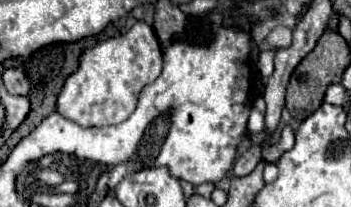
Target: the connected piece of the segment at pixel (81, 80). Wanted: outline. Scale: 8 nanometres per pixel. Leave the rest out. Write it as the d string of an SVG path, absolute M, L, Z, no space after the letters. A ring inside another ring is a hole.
M137 21L125 35L83 51L79 59L77 71L67 77L57 97L57 113L81 127L105 127L125 121L135 111L143 87L153 83L163 69L163 53L155 31L143 21Z

